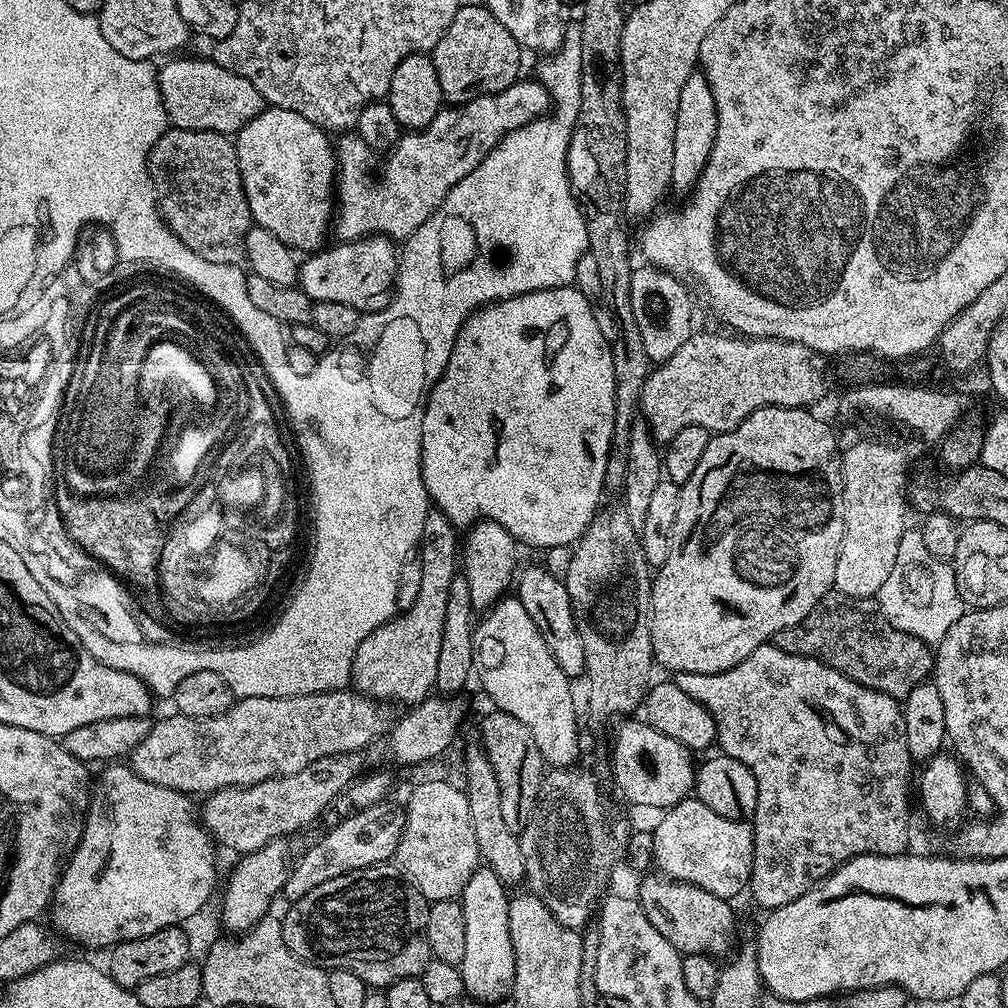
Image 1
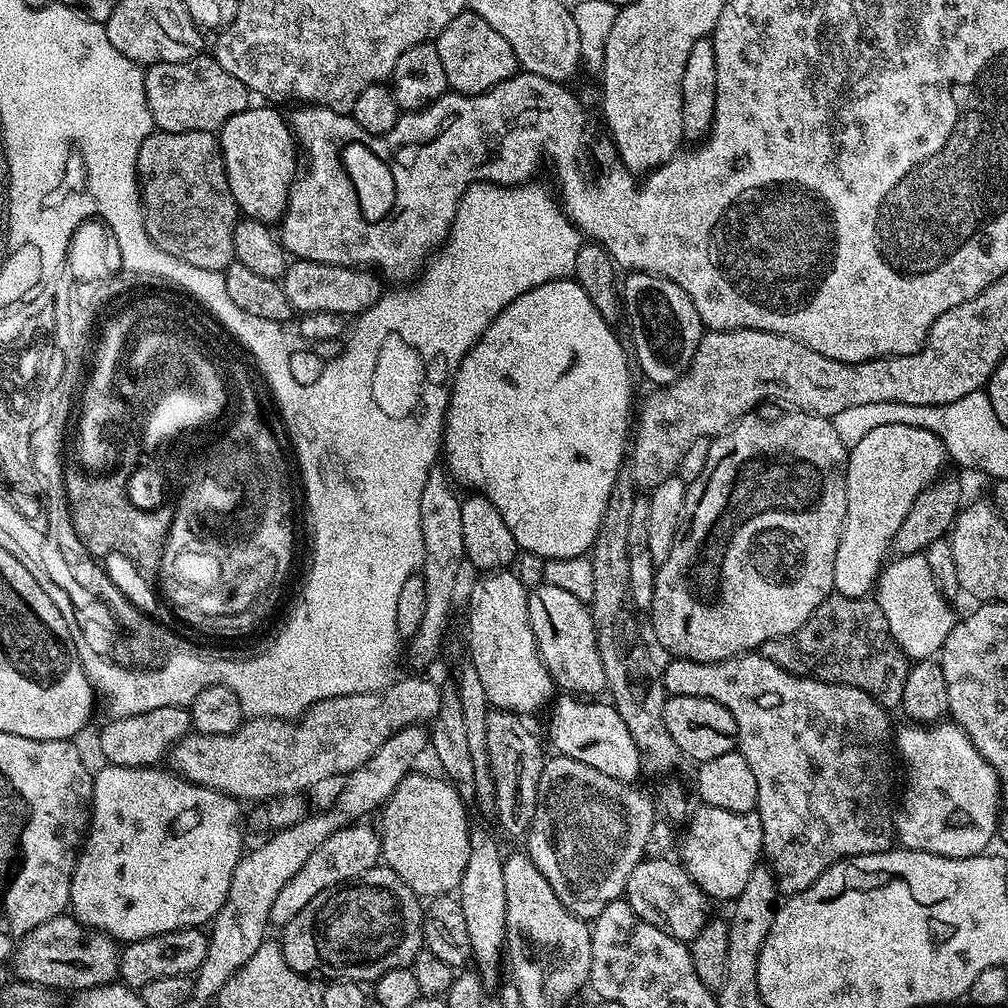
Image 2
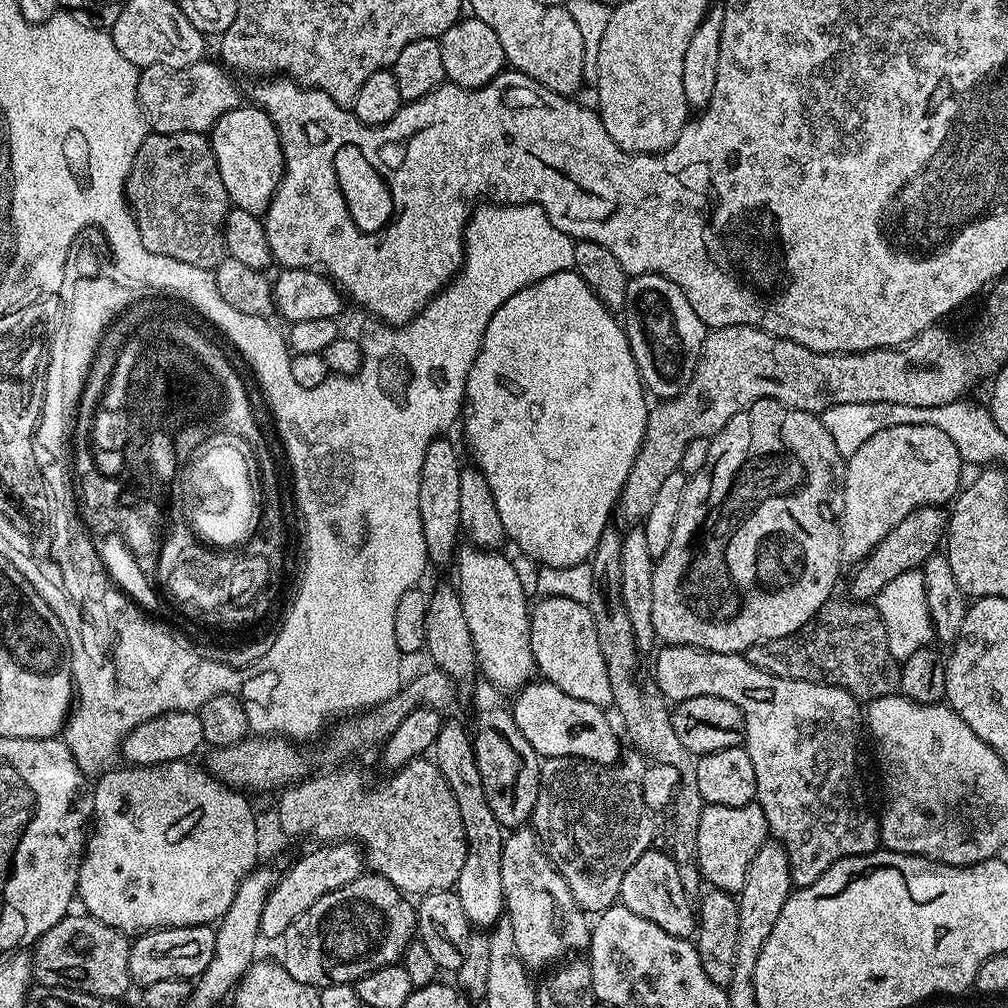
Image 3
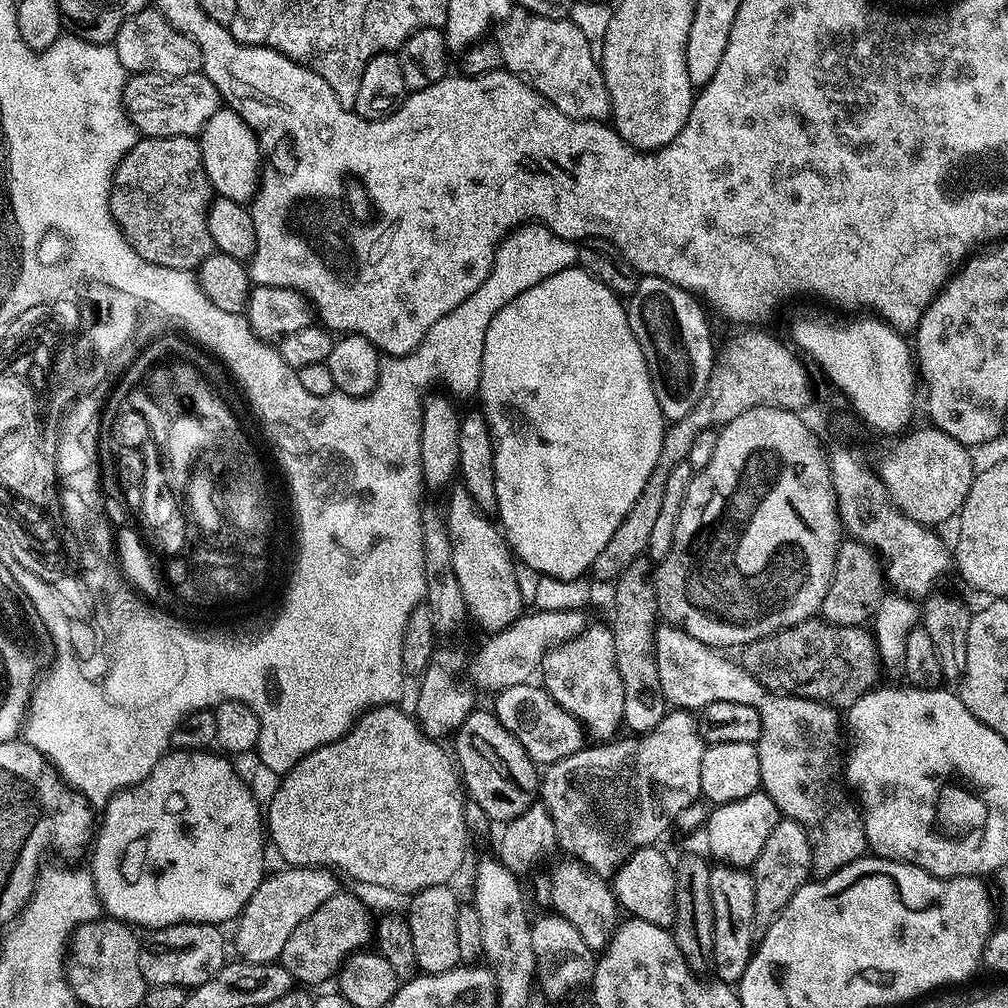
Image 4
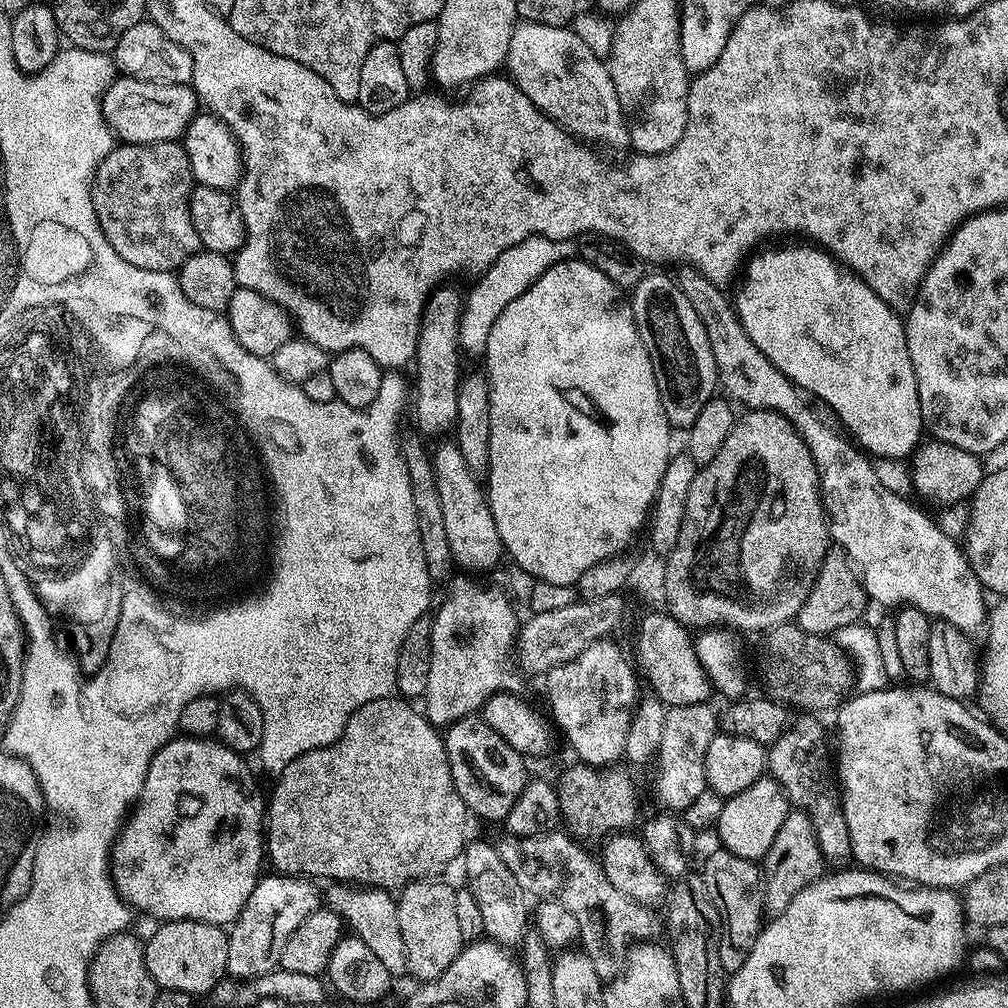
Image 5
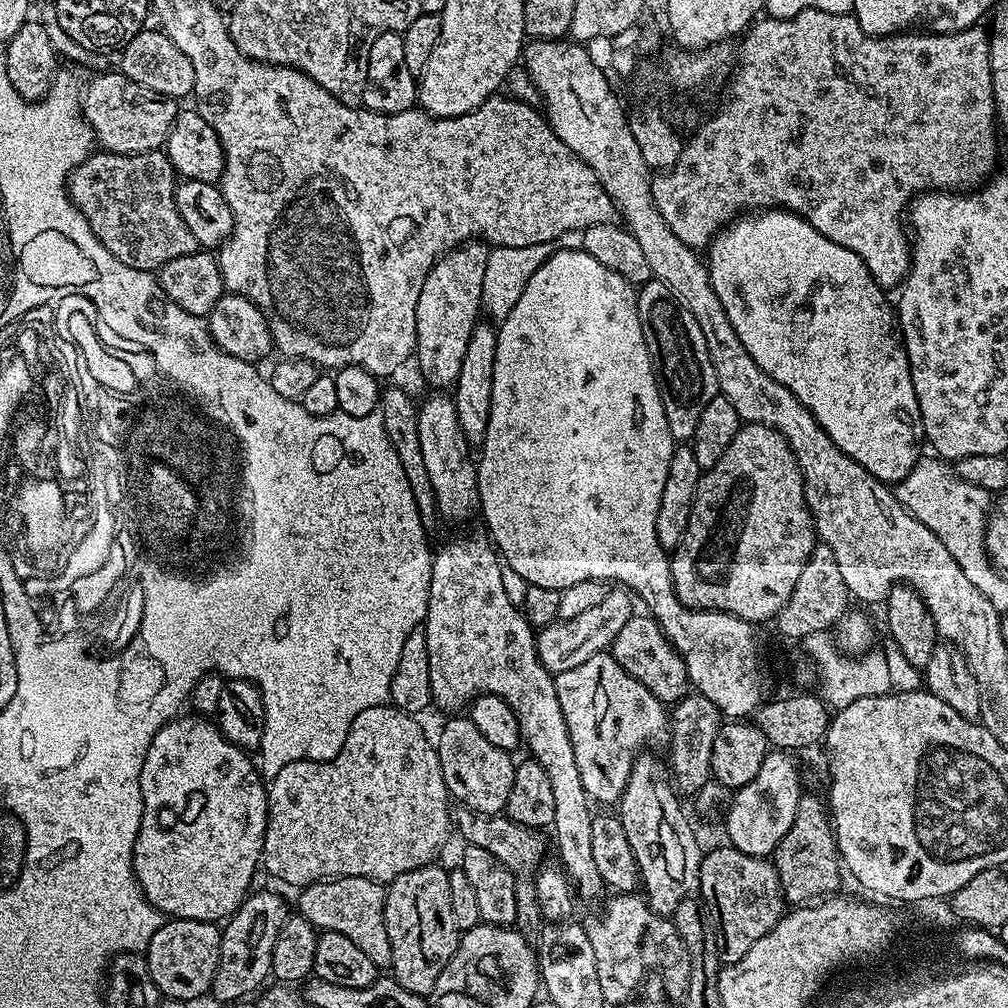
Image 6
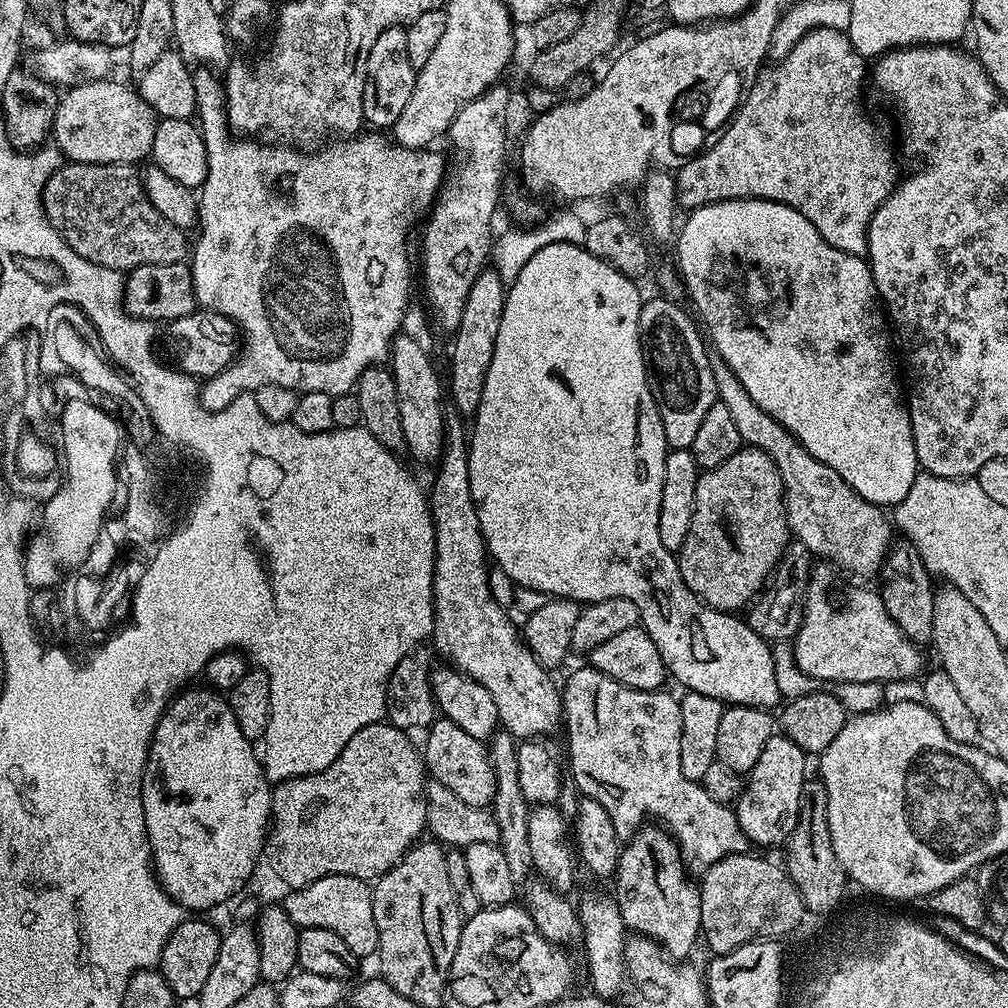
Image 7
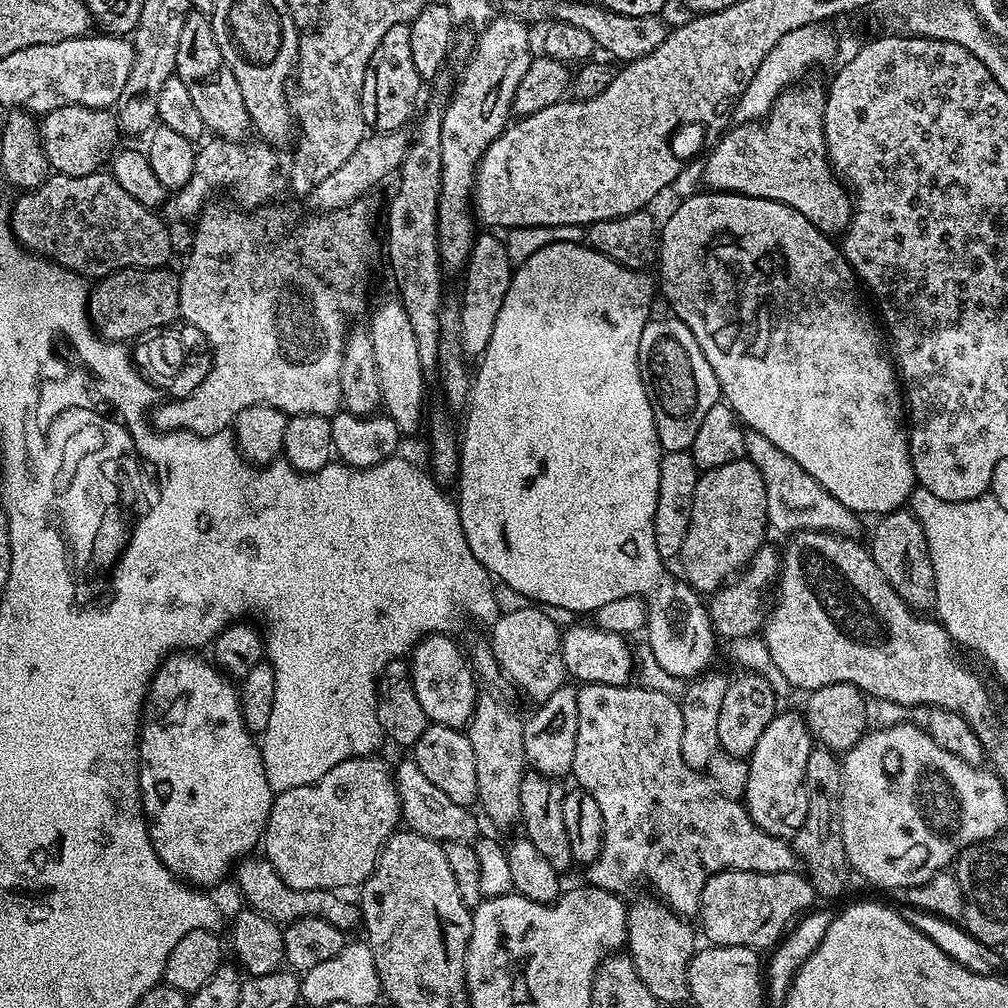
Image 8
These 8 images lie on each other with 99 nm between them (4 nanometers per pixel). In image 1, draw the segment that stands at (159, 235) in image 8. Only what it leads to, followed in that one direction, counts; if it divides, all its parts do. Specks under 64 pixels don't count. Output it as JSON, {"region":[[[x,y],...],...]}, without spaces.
{"region":[[[169,127],[148,151],[148,173],[156,191],[161,218],[178,239],[194,250],[194,254],[202,254],[206,262],[239,265],[244,260],[246,234],[254,227],[254,221],[242,186],[238,154],[231,135]]]}

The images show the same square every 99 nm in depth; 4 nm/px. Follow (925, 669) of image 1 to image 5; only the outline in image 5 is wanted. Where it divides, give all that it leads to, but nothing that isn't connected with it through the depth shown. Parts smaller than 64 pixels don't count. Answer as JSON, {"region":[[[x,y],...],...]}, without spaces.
{"region":[[[795,622],[767,629],[762,639],[760,676],[764,679],[763,691],[771,699],[793,709],[804,708],[800,710],[808,714],[821,714],[839,709],[853,695],[854,664],[835,639],[810,634]]]}

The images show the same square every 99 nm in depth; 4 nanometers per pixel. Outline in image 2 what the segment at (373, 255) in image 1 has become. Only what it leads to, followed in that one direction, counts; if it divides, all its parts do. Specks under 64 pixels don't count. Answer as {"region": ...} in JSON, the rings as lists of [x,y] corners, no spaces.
{"region":[[[293,259],[284,272],[282,287],[286,298],[297,313],[314,310],[330,310],[345,318],[355,317],[379,302],[382,295],[381,277],[375,271],[363,267],[347,268],[322,262]]]}

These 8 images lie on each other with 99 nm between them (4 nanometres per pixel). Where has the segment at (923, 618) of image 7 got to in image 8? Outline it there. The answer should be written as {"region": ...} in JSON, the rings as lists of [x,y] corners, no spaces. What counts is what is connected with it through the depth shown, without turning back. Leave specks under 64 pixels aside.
{"region":[[[897,510],[894,512],[885,512],[877,520],[880,521],[877,522],[876,529],[872,532],[870,551],[874,558],[874,562],[878,566],[878,570],[882,570],[886,582],[890,582],[890,586],[894,586],[898,598],[902,598],[902,602],[906,602],[909,608],[921,614],[935,609],[936,587],[934,586],[934,566],[928,557],[926,534],[922,530],[918,518],[911,510]]]}

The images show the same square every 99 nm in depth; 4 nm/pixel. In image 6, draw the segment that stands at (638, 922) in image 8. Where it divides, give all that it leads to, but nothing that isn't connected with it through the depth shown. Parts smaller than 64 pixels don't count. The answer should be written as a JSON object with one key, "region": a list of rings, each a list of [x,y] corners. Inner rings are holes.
{"region":[[[640,754],[618,801],[622,830],[626,830],[630,850],[634,850],[634,858],[640,867],[643,899],[659,916],[667,917],[671,917],[678,904],[700,887],[702,847],[694,837],[688,836],[692,832],[692,824],[680,809],[676,796],[678,792],[665,763],[663,766],[656,754]],[[680,836],[688,836],[684,844]]]}

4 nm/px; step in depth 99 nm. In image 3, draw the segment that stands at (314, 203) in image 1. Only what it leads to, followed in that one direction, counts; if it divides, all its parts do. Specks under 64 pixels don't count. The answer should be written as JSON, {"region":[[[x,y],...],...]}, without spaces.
{"region":[[[241,106],[230,110],[230,114],[222,114],[211,130],[210,139],[229,201],[237,208],[263,217],[284,177],[284,155],[278,130],[270,117],[263,108],[251,107]]]}

